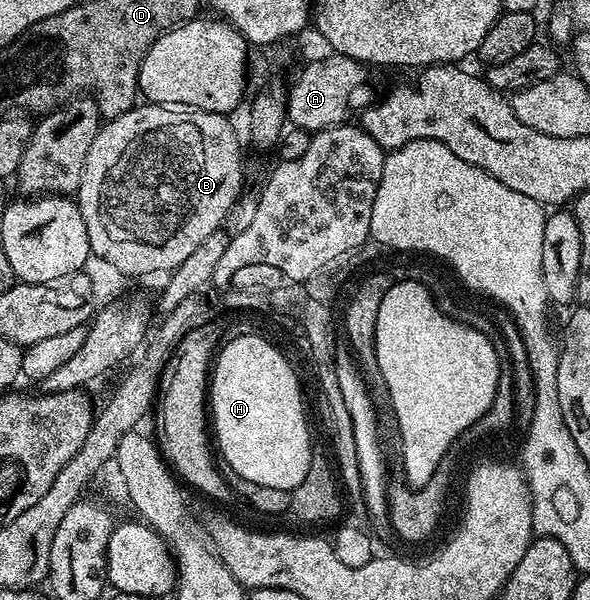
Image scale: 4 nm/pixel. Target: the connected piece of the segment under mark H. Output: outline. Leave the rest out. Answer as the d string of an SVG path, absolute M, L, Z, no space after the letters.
M265 334L259 339L238 339L238 343L226 347L226 355L222 355L222 363L218 363L218 383L214 383L214 411L218 411L218 438L222 438L222 450L226 451L226 459L242 471L244 481L292 492L307 476L310 459L306 454L298 390L300 384L289 360L281 350L274 351Z

